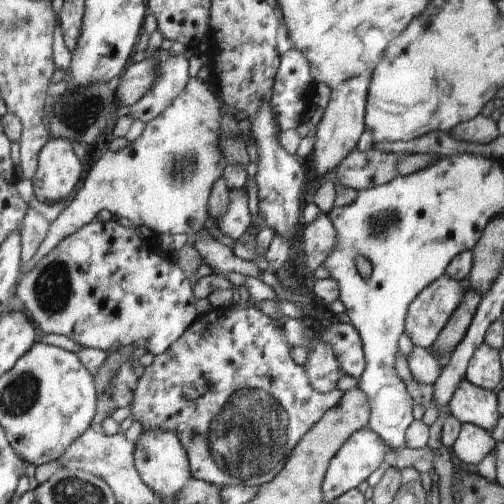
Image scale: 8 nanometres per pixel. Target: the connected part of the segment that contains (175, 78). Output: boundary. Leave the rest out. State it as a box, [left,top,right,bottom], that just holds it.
[131,50,192,124]

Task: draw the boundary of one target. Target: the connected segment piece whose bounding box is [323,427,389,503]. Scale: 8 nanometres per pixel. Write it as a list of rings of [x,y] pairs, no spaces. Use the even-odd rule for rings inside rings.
[[[372,427],[362,428],[354,433],[352,437],[345,442],[345,445],[341,447],[340,452],[333,459],[326,473],[325,482],[323,484],[325,502],[332,503],[350,490],[357,489],[358,484],[360,484],[362,480],[366,480],[366,478],[380,466],[380,462],[385,460],[388,454],[389,452],[387,451],[384,440]]]

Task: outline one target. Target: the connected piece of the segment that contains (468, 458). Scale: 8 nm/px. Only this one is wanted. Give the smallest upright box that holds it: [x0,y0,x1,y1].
[453,423,496,466]

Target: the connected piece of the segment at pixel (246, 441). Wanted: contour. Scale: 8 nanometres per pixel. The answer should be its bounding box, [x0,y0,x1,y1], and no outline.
[132,294,345,488]

